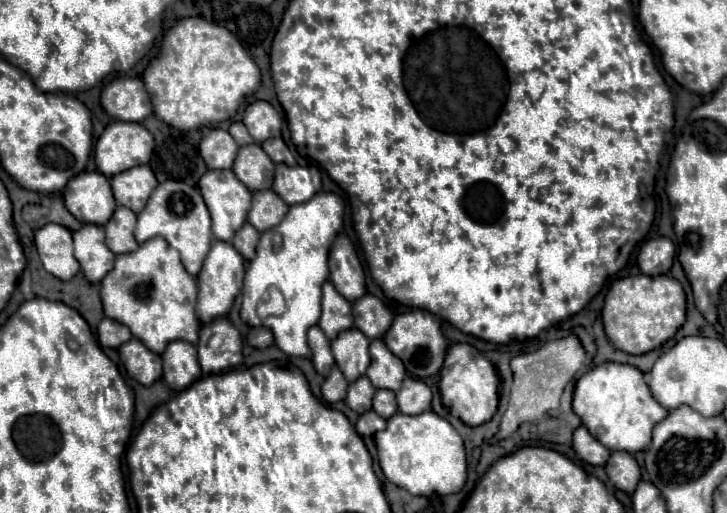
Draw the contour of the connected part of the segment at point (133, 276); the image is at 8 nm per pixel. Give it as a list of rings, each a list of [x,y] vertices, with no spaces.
[[[154,237],[140,245],[136,253],[124,253],[116,257],[116,269],[104,277],[102,285],[102,303],[106,317],[112,317],[114,321],[120,321],[132,329],[132,335],[142,341],[152,353],[164,353],[166,345],[170,341],[182,339],[188,343],[197,343],[200,333],[200,321],[196,319],[194,305],[196,305],[196,279],[186,273],[182,267],[180,255],[176,249],[172,249],[162,237]]]

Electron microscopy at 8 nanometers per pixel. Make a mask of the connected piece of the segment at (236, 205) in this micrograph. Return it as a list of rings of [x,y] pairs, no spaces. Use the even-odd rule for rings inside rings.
[[[230,169],[206,171],[198,187],[212,217],[214,237],[230,241],[246,221],[252,193]]]

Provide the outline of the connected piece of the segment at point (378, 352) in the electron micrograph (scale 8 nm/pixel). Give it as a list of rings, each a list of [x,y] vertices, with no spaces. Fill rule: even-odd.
[[[382,339],[370,343],[370,355],[372,363],[368,367],[366,377],[372,381],[376,389],[390,389],[396,393],[406,375],[402,361],[398,357],[392,357],[392,353],[388,353],[388,347],[384,345]]]

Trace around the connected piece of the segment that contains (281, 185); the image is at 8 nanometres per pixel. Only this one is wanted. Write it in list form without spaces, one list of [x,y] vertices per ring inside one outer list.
[[[276,165],[272,191],[288,205],[312,199],[322,188],[321,172],[315,165]]]

